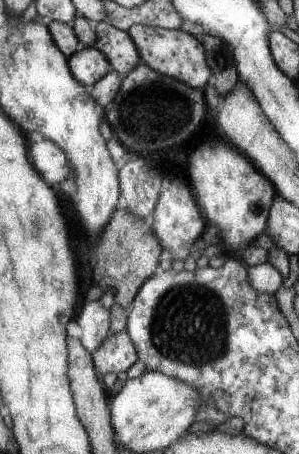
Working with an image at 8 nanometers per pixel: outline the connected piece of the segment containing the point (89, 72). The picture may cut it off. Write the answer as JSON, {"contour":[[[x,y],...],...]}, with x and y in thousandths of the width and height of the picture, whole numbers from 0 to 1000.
{"contour":[[[281,101],[227,126],[227,143],[254,174],[311,192],[375,156],[375,139],[324,104]]]}

